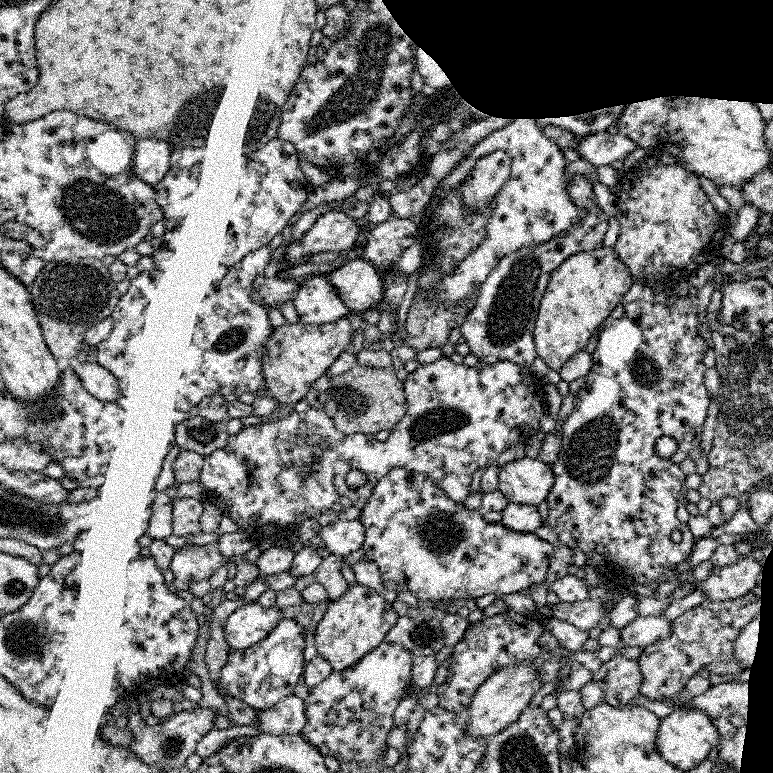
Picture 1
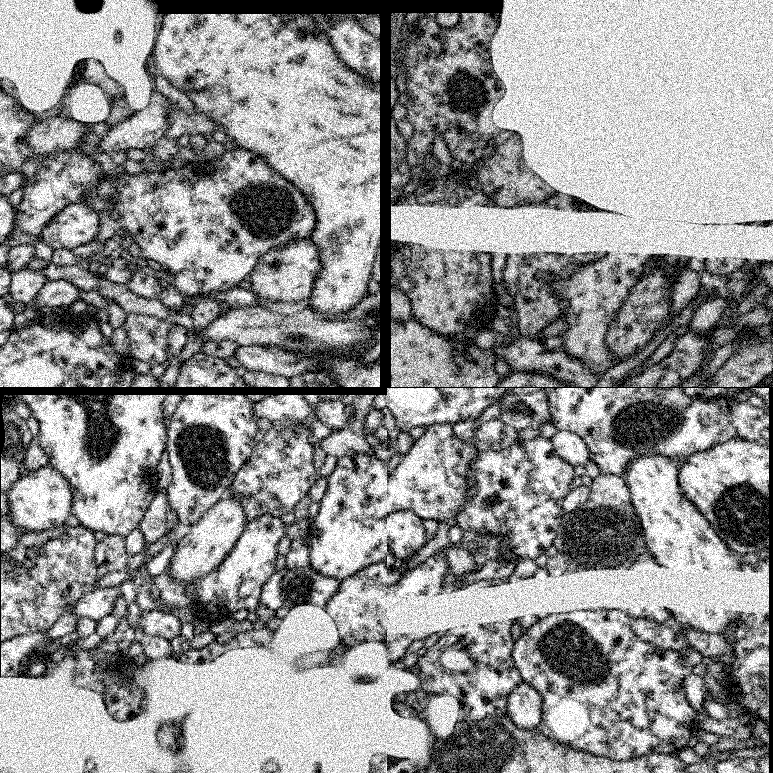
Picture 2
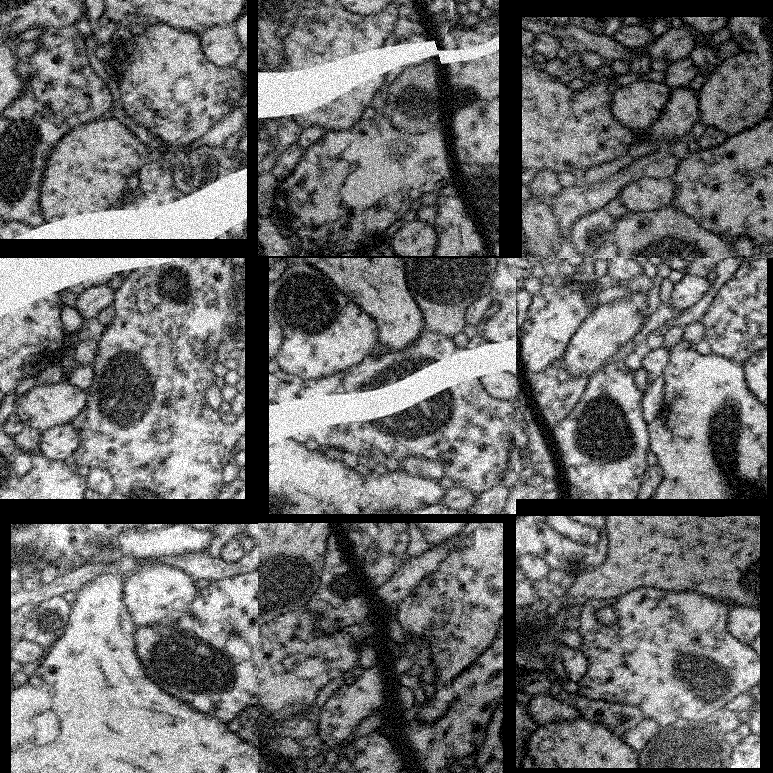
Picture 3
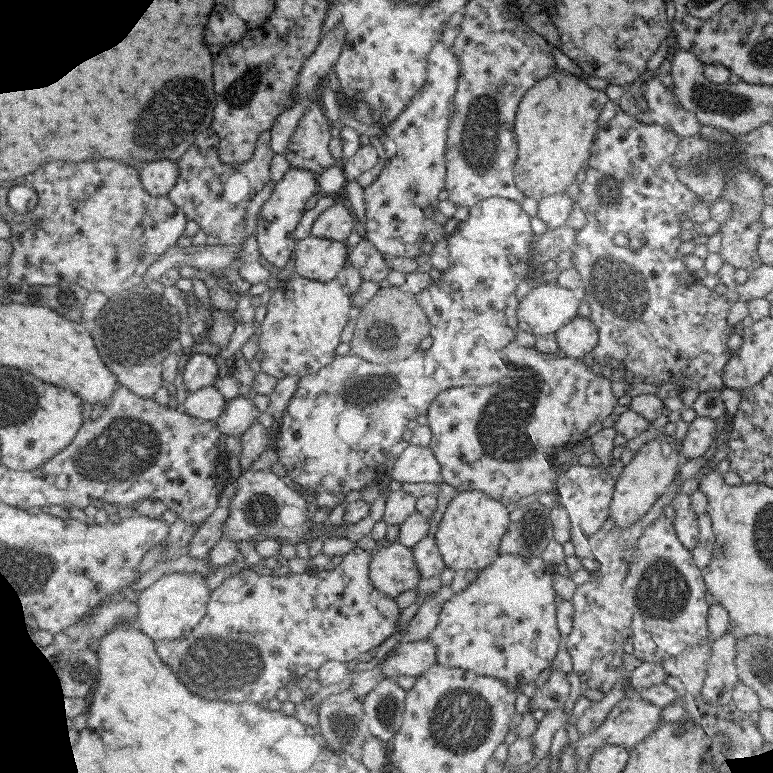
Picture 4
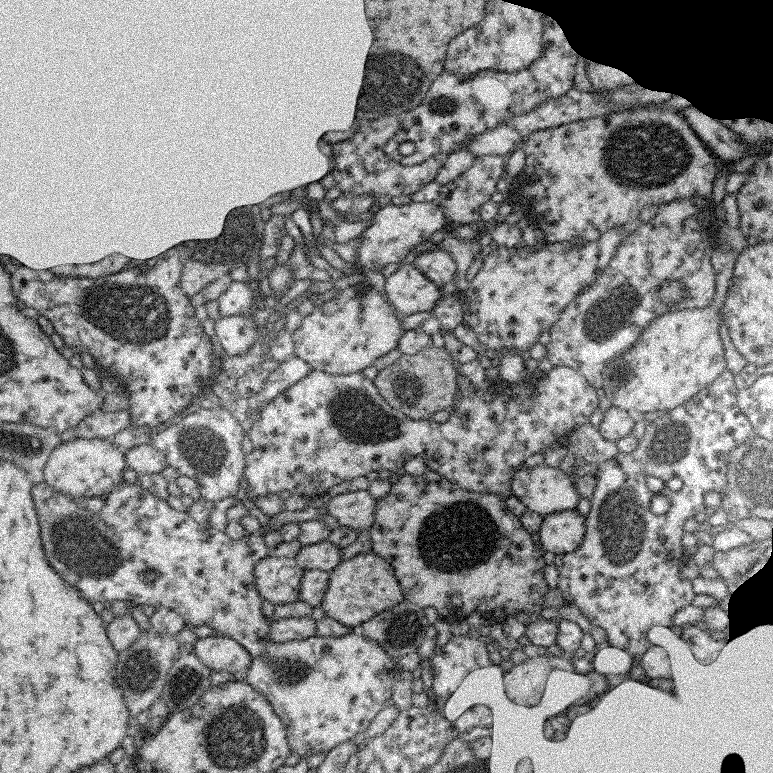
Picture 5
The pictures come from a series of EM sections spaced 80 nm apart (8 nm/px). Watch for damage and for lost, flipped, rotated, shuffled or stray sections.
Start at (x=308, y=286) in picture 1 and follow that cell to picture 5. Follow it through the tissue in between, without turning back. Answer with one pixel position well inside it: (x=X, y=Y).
(x=410, y=292)

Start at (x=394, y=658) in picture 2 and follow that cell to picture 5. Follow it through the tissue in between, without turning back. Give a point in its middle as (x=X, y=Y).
(x=394, y=232)

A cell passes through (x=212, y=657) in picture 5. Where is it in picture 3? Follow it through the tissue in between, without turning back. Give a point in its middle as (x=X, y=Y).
(x=647, y=195)

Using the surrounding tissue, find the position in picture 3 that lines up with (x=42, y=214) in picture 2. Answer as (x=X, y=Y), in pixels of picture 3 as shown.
(x=664, y=114)

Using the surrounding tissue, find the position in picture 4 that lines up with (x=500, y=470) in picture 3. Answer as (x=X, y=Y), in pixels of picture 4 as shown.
(x=220, y=487)

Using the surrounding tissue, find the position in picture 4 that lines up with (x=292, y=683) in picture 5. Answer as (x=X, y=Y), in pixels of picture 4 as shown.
(x=473, y=642)

